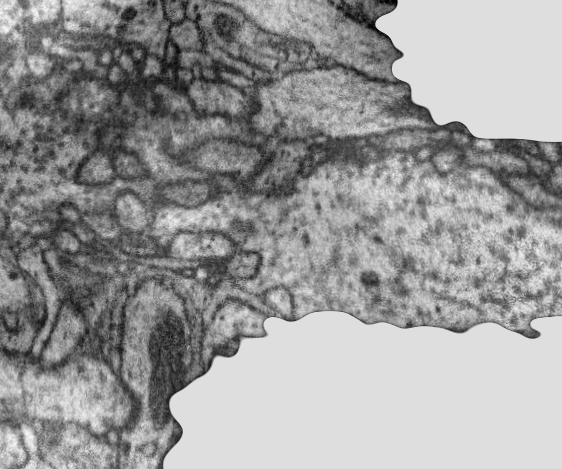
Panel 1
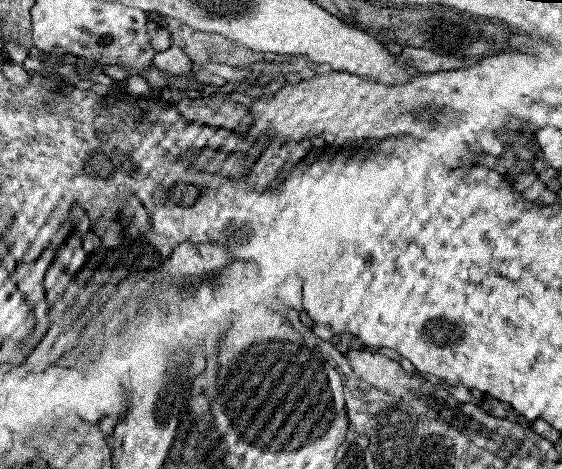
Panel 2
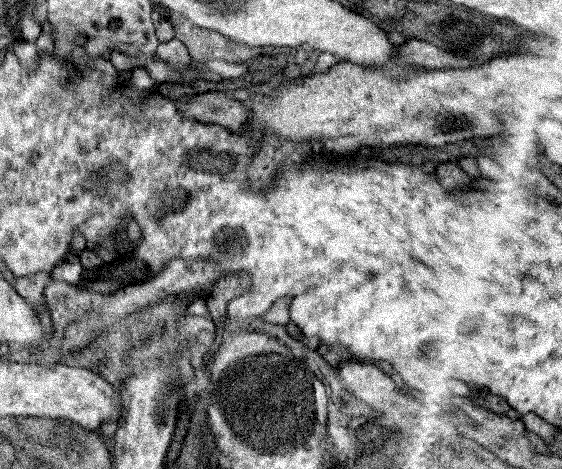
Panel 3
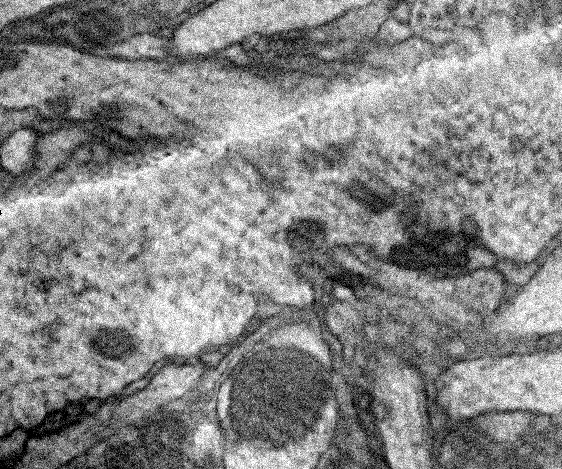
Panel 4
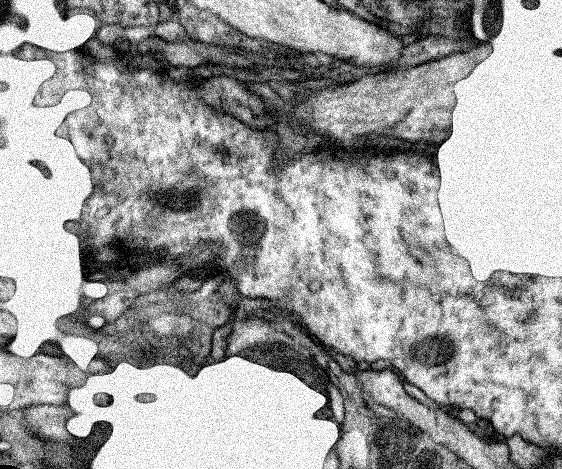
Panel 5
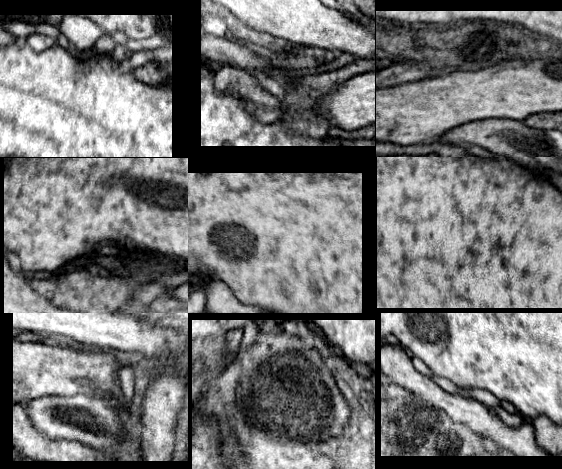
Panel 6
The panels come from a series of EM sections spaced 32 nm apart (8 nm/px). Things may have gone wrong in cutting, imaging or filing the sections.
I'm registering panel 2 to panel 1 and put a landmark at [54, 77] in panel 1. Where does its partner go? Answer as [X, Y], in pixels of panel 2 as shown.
[35, 87]

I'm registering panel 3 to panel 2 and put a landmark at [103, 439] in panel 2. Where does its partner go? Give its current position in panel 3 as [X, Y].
[104, 444]

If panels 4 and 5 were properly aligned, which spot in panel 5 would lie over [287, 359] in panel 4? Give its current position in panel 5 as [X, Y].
[267, 352]

